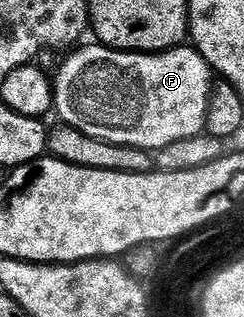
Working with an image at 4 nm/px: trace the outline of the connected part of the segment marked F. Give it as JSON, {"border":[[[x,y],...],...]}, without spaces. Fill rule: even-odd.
{"border":[[[180,45],[170,51],[154,53],[115,51],[112,47],[94,46],[80,46],[75,49],[80,51],[72,50],[72,55],[60,65],[59,72],[54,72],[53,111],[63,118],[60,120],[66,126],[81,129],[81,133],[106,143],[141,147],[152,153],[160,151],[165,145],[173,145],[173,141],[185,141],[189,137],[204,134],[213,72],[203,54],[195,50],[194,46]]]}

